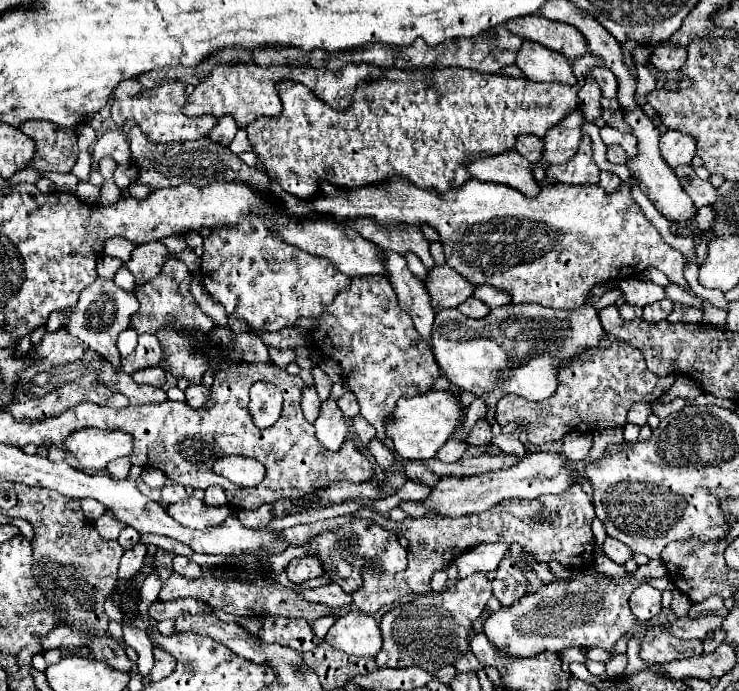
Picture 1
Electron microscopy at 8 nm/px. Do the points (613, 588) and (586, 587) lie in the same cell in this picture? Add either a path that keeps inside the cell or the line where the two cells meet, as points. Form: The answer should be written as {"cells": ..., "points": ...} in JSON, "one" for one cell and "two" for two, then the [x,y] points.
{"cells":"one","points":[[600,590]]}

